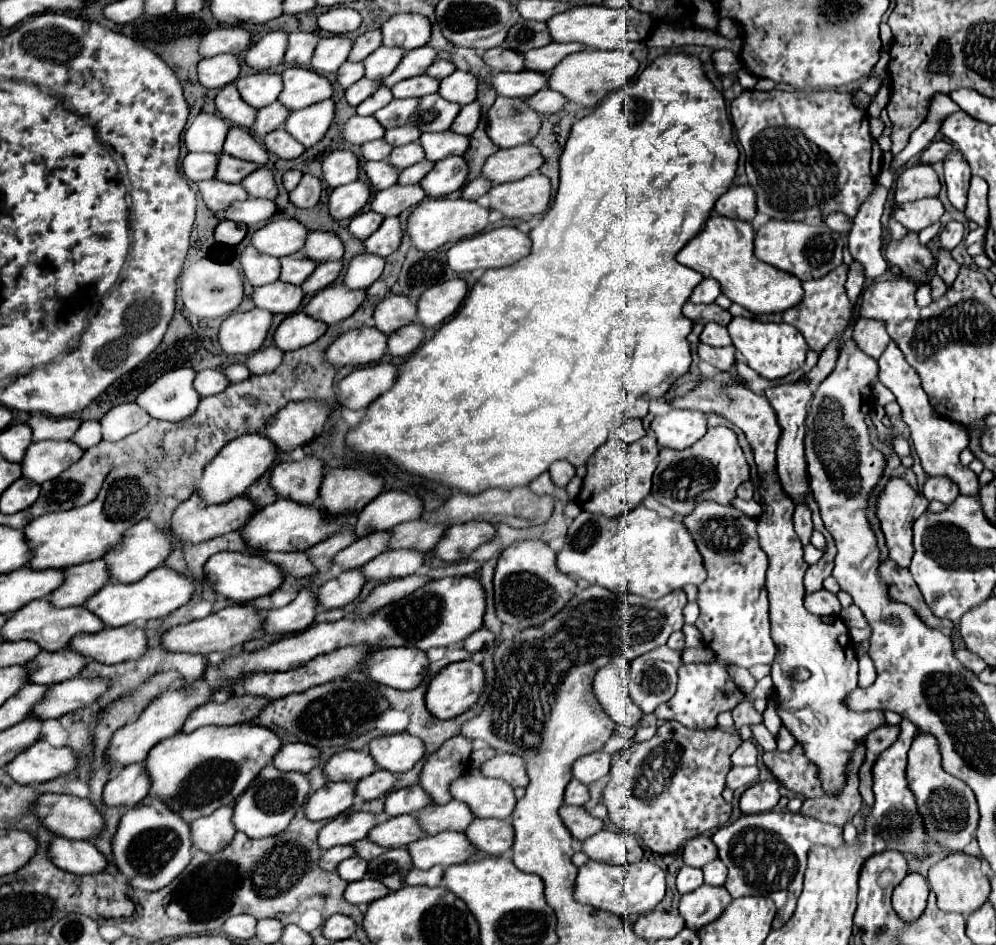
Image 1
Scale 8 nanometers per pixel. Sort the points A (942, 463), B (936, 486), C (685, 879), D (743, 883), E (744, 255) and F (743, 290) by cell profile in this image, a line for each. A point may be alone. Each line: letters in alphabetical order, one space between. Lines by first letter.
A
B
C
D
E F

